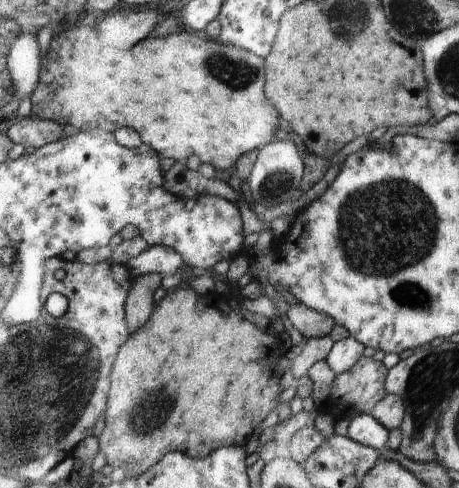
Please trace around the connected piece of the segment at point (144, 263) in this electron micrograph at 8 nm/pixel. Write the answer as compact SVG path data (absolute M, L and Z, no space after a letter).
M164 245L151 246L140 256L132 258L128 264L136 278L152 273L176 275L184 265L184 257L175 248Z

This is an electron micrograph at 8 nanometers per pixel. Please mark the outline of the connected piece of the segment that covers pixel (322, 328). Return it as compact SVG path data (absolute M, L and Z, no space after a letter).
M302 303L290 305L287 316L294 328L309 339L328 336L336 324L330 315L315 311Z

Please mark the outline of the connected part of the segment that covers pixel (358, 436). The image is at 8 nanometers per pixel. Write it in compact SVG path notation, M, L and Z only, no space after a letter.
M372 414L351 415L349 421L348 438L379 451L386 449L389 431Z

